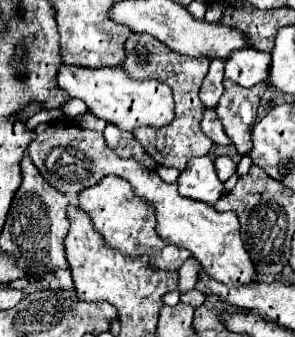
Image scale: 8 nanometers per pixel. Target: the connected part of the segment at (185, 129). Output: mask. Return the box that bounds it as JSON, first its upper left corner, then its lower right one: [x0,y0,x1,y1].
[122,34,212,170]

